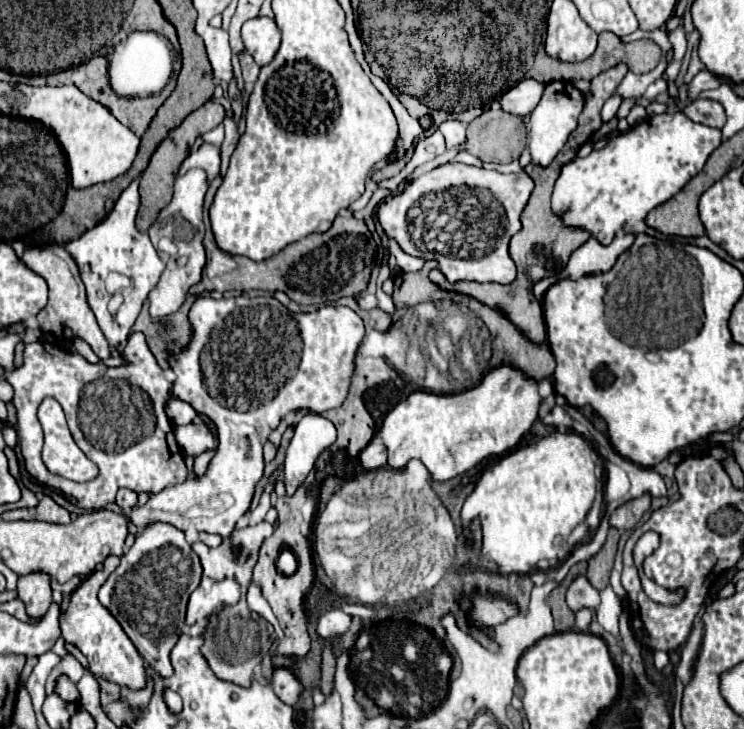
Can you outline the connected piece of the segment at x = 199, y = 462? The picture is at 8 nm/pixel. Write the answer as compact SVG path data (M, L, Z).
M208 450L208 452L200 454L200 456L196 456L196 460L194 460L194 472L196 472L196 476L204 476L204 472L208 468L210 460L214 458L214 454L216 454L214 450Z

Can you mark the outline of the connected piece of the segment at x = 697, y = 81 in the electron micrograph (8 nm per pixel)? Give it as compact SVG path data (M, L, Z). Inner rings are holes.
M702 70L702 72L688 84L688 104L694 102L702 90L718 88L718 86L720 86L720 80L718 80L714 74L710 74L708 70Z

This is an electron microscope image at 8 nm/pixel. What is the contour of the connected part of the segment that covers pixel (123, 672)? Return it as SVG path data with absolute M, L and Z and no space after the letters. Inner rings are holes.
M108 556L98 570L94 570L88 578L82 580L82 584L72 592L68 610L60 614L60 628L62 628L62 638L68 644L74 644L88 658L90 671L95 676L116 682L130 690L140 690L146 686L148 678L144 660L130 638L122 634L122 626L118 626L116 618L96 598L102 582L106 582L106 578L116 570L118 562L120 562L118 556Z

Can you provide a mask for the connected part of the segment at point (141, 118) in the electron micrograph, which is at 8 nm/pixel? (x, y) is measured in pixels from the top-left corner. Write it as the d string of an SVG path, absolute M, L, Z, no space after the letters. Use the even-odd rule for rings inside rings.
M164 88L156 96L148 98L122 98L116 92L104 92L96 94L96 102L106 106L124 126L128 126L136 136L142 136L154 118L156 110L162 106L162 102L170 96L174 88Z

